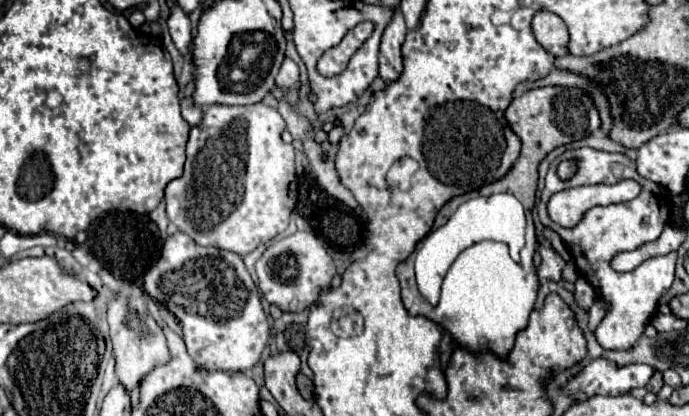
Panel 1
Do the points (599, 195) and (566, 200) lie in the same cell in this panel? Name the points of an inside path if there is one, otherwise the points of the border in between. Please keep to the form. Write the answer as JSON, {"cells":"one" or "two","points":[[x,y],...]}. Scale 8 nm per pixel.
{"cells":"one","points":[[582,198]]}

